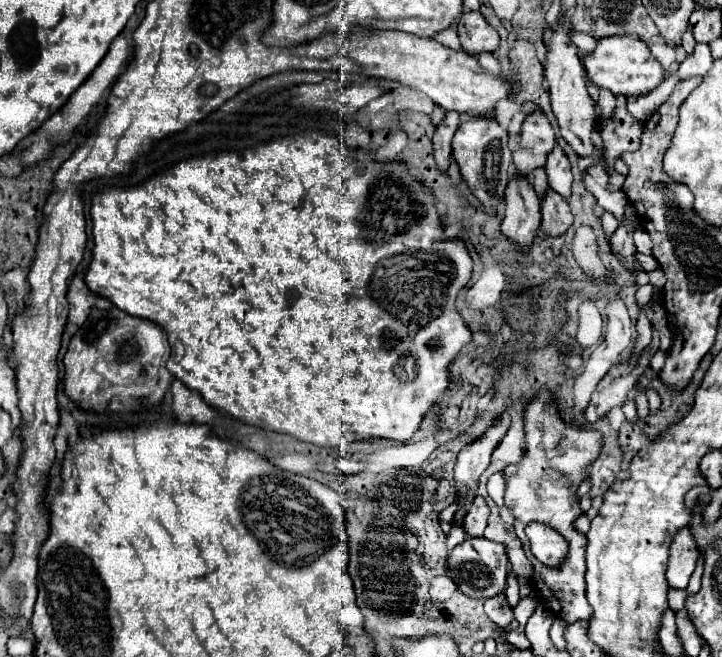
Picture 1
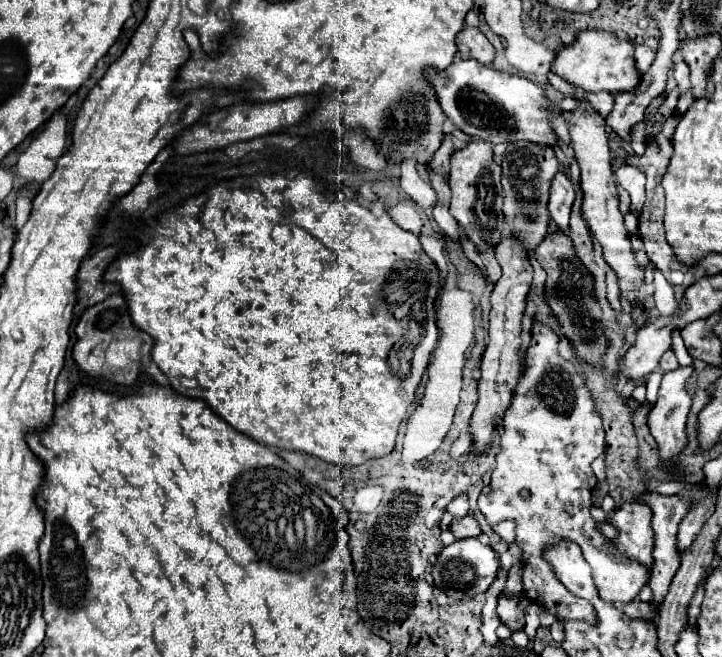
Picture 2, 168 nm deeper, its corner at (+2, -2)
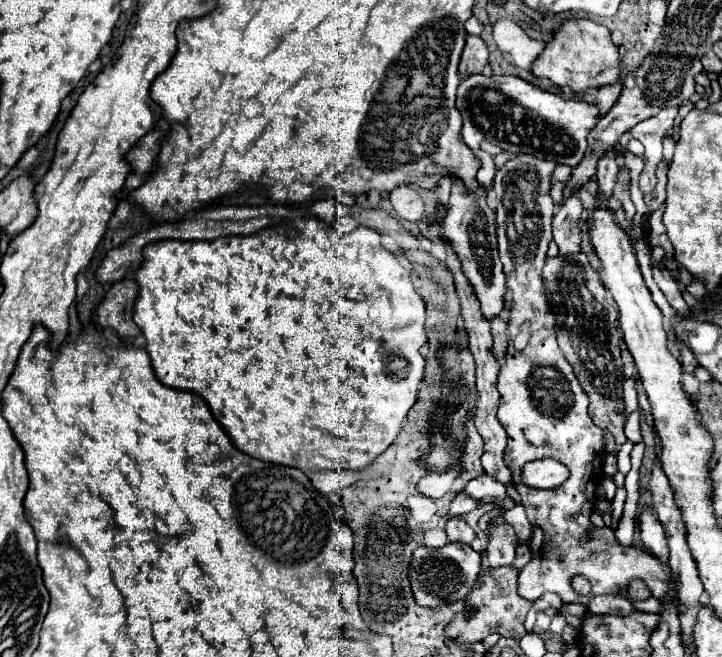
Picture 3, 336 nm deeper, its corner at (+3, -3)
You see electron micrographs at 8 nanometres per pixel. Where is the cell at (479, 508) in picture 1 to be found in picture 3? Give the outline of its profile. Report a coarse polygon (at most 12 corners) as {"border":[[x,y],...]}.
{"border":[[451,517],[445,531],[453,543],[471,543],[475,531],[461,517]]}

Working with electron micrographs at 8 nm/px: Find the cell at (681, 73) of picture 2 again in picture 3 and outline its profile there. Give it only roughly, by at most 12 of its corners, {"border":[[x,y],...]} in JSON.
{"border":[[665,107],[637,123],[631,135],[645,147],[641,191],[651,193],[663,159],[663,137],[679,107]]}

